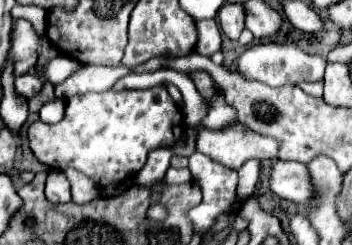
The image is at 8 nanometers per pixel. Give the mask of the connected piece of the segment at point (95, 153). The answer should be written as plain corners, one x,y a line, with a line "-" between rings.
154,86
148,90
76,94
68,98
62,122
32,122
28,128
28,140
32,152
50,170
76,168
100,188
106,188
140,172
150,150
172,148
184,136
184,130
182,112
170,98
166,86

